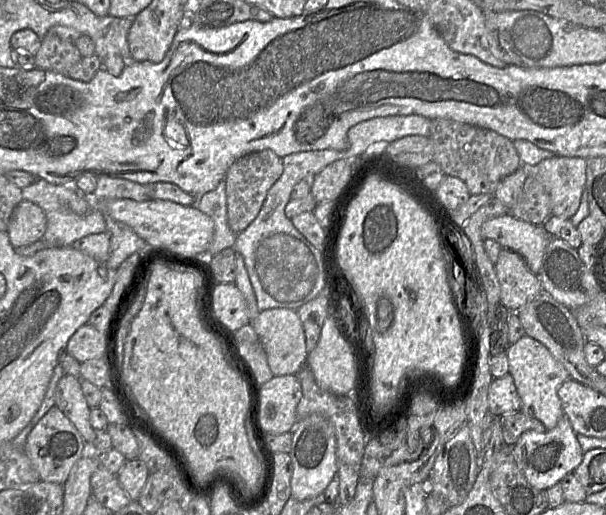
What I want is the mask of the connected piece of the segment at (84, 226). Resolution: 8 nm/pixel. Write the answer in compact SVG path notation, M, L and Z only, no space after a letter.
M45 179L36 180L22 189L22 198L38 205L44 211L47 226L41 240L47 241L52 247L71 246L85 236L106 231L102 212L93 208L88 202L88 196L79 192L74 185L54 185Z

